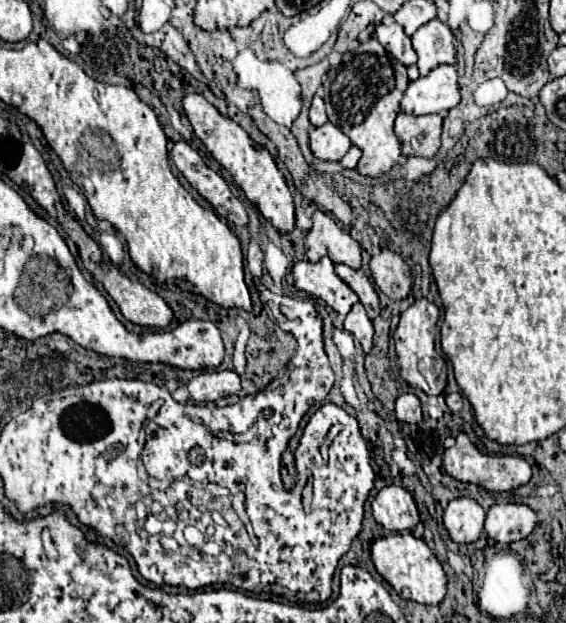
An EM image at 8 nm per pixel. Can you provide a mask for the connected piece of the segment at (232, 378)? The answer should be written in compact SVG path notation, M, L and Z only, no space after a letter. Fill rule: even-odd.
M211 370L193 376L187 390L193 400L219 400L239 391L239 376L231 370Z

